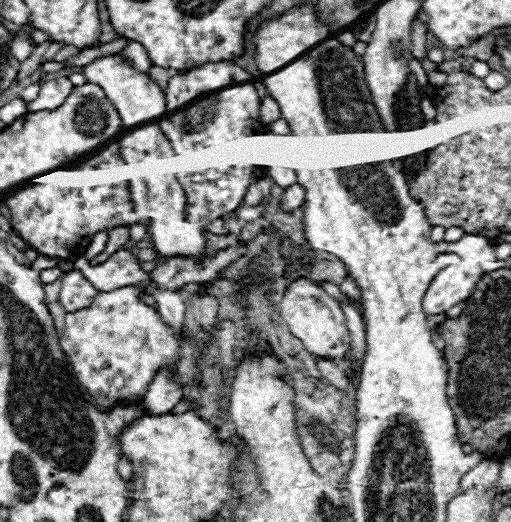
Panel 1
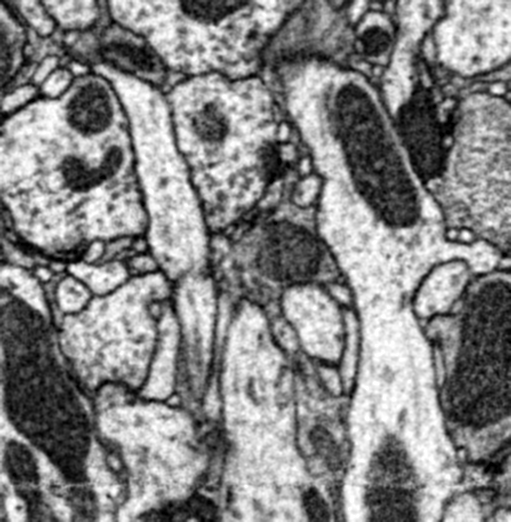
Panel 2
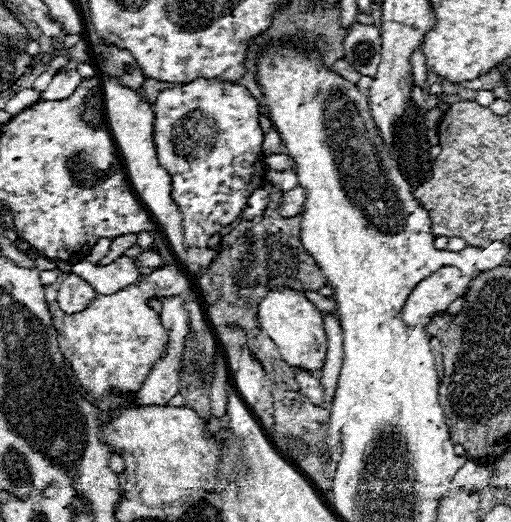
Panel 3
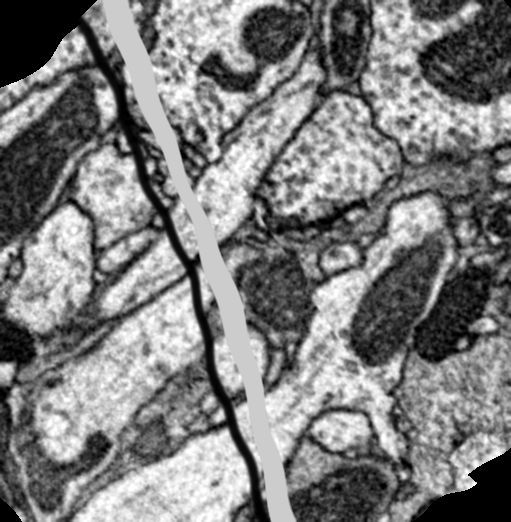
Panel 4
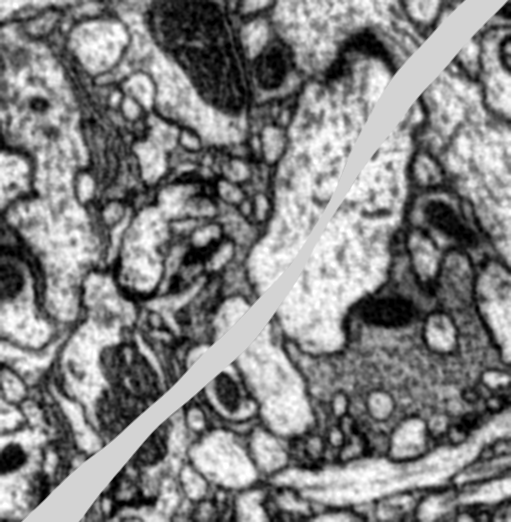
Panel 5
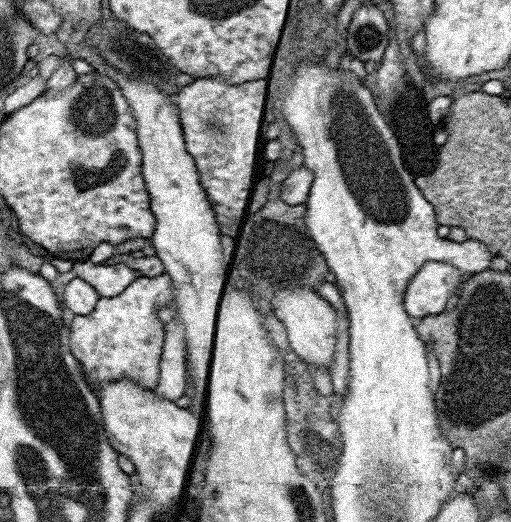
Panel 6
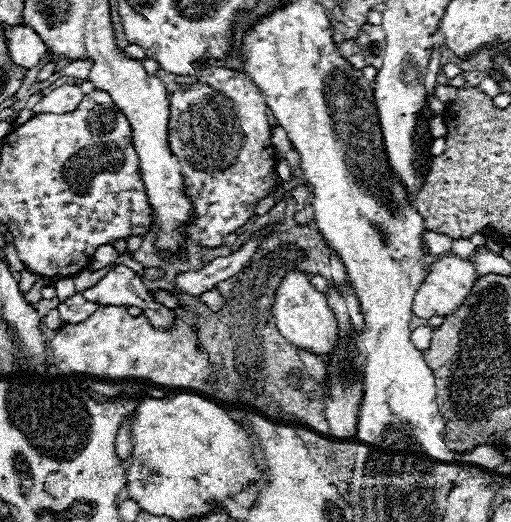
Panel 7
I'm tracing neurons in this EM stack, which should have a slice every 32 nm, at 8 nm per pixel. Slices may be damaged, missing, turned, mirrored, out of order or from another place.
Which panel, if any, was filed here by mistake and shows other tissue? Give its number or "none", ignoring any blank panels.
5

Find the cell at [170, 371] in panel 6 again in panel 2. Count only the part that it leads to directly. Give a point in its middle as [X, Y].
[160, 386]

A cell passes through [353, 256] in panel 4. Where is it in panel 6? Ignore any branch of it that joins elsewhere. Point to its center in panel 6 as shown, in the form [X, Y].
[295, 192]

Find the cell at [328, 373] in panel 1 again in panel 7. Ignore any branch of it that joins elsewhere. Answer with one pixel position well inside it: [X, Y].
[314, 365]

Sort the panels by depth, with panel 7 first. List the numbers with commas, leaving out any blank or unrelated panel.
7, 1, 3, 2, 6, 4

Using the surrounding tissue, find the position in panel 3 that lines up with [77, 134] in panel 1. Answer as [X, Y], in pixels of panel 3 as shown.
[86, 125]

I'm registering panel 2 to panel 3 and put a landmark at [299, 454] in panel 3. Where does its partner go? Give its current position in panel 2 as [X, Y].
[319, 441]

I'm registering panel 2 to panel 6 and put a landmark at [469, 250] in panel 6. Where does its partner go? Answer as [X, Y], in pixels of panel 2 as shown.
[477, 251]

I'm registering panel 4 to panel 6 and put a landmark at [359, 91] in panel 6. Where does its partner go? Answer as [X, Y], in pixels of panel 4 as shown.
[452, 248]

